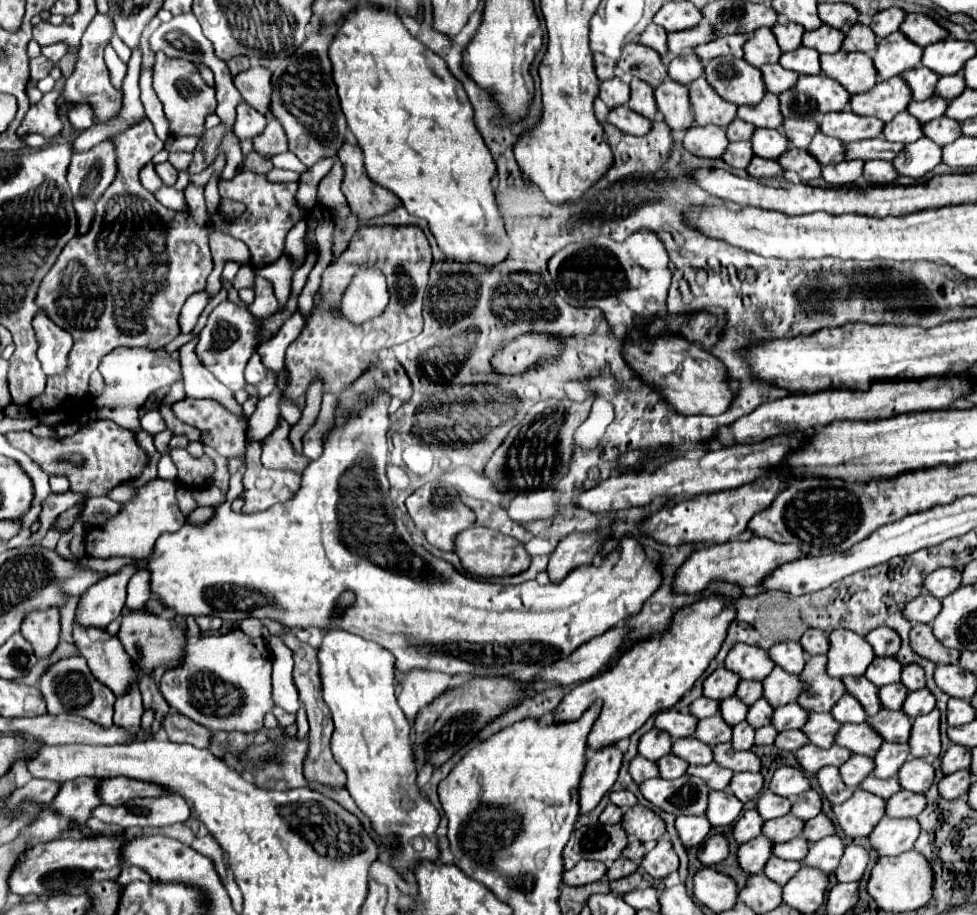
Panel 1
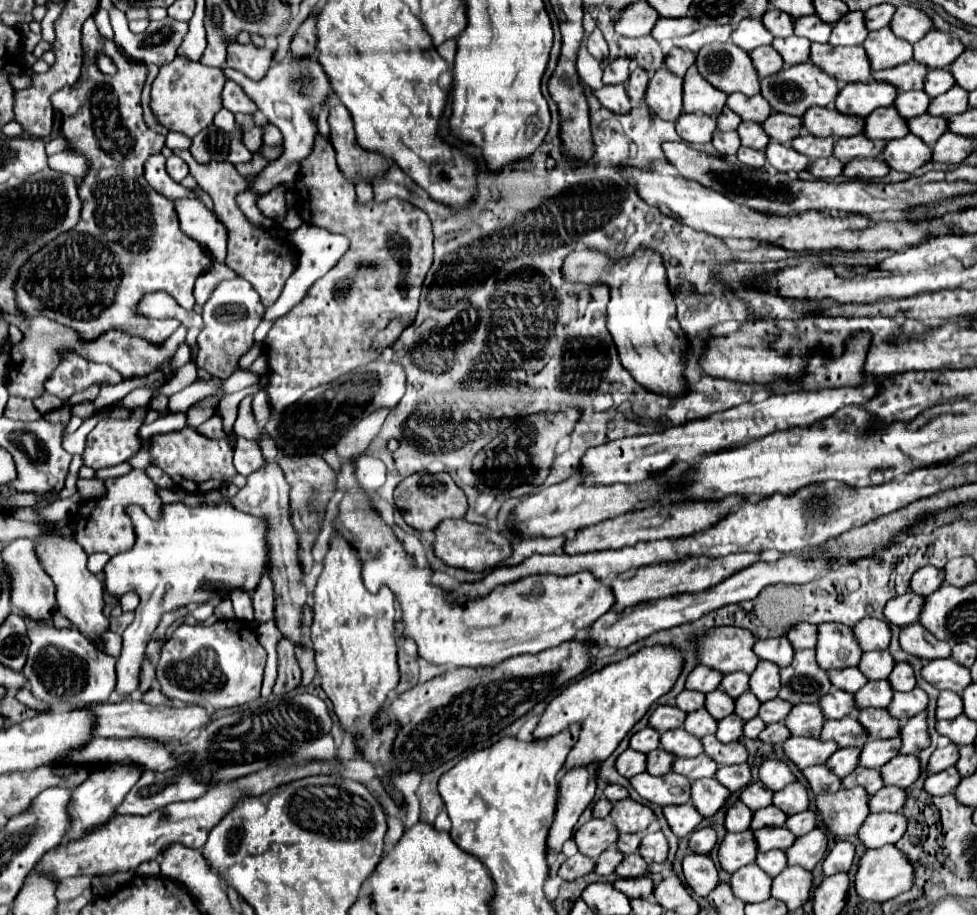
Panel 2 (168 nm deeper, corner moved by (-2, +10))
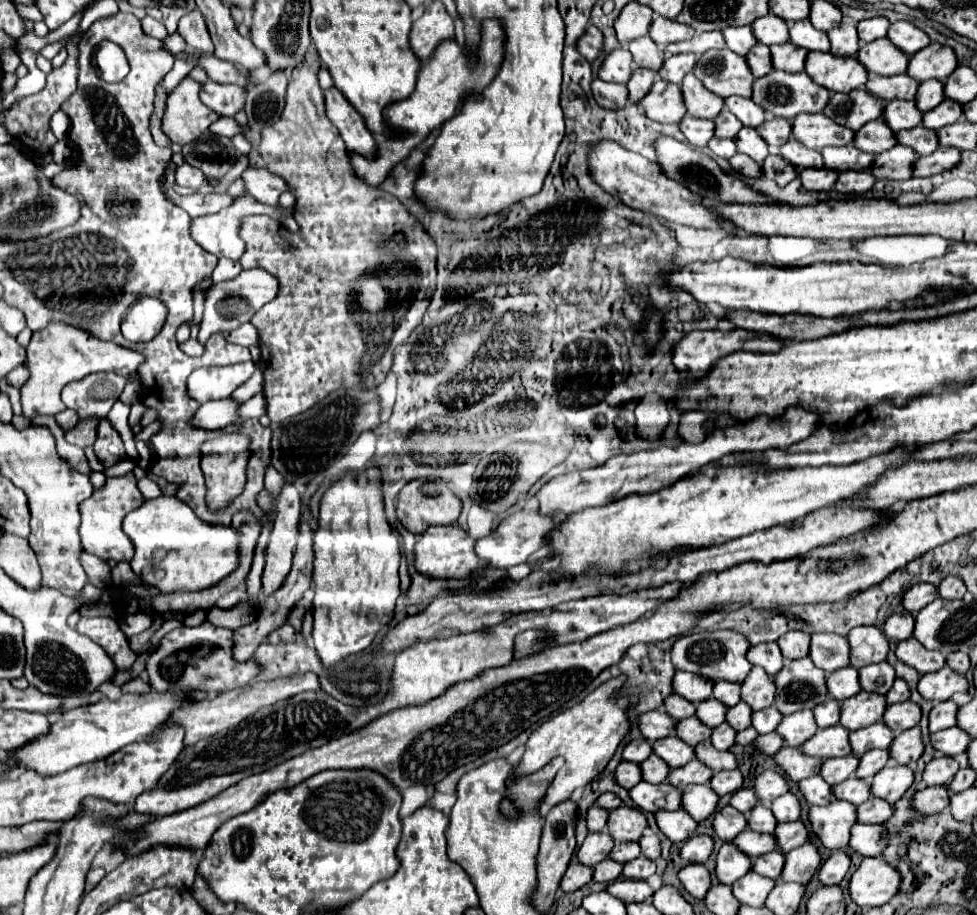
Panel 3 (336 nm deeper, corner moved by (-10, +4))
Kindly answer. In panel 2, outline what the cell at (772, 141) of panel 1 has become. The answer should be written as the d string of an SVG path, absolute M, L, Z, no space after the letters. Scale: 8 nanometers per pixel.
M741 122L741 126L737 128L737 134L741 138L741 146L749 146L753 150L763 152L765 146L769 144L769 136L757 122Z

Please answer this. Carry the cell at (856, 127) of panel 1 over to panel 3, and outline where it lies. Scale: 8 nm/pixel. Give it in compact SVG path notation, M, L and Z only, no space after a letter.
M801 114L793 120L793 136L807 148L821 150L825 146L845 146L855 140L851 128L839 126L825 114Z

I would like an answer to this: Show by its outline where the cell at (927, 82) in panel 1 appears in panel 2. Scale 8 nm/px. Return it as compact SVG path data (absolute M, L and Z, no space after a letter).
M911 60L895 68L873 72L871 78L877 82L887 82L895 86L899 92L903 92L903 90L921 90L925 74L927 74L927 66L919 66L917 62Z

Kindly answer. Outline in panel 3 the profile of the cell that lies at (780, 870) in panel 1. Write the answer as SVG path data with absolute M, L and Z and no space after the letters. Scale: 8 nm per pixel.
M777 850L777 852L755 858L753 872L761 874L761 876L767 876L771 880L777 880L781 876L781 872L783 872L783 866L785 866L785 854Z

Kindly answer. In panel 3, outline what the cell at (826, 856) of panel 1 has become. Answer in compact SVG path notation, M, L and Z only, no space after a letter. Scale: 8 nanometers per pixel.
M807 842L801 848L795 848L785 854L781 880L807 884L813 878L813 874L819 870L819 866L821 866L821 854L813 842Z

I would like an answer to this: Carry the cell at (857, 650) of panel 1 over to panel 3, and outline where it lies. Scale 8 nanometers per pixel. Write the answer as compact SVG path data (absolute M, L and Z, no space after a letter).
M825 632L811 636L811 660L827 674L849 666L849 640L845 636Z

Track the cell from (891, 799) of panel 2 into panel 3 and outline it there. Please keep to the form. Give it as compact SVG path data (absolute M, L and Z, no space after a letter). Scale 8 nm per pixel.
M871 796L857 808L857 820L863 824L883 824L893 816L893 806L887 800Z

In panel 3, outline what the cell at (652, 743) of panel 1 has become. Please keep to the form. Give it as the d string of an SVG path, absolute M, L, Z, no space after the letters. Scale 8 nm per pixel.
M637 738L637 740L631 740L625 750L623 750L623 760L629 760L629 762L641 762L645 758L649 758L653 754L653 746L649 740L645 738Z

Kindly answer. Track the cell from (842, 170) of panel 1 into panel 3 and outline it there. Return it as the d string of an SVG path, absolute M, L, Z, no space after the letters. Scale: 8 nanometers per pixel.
M803 168L799 172L799 180L803 184L805 190L833 190L835 182L837 182L839 172L837 170L829 170L829 168Z

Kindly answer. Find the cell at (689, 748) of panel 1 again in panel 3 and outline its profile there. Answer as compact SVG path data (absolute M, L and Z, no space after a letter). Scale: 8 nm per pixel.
M669 736L653 742L653 754L663 758L669 764L669 768L679 768L695 758L695 748L685 744L677 736Z

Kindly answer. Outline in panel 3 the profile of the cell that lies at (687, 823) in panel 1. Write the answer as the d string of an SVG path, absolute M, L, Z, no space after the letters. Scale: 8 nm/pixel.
M675 810L675 812L657 812L657 826L661 832L671 840L671 842L685 842L693 836L697 830L697 822L685 812L685 810Z

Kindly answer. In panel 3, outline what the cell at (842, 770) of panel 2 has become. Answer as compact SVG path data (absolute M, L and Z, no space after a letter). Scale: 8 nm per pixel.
M845 756L845 758L833 758L833 760L825 760L821 766L821 776L827 784L837 786L843 780L847 780L849 776L855 774L859 766L859 756Z

